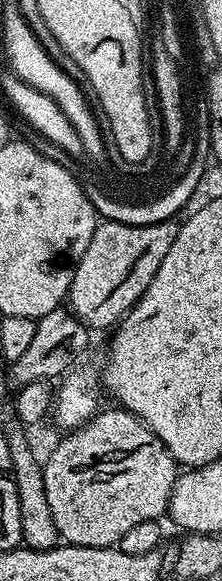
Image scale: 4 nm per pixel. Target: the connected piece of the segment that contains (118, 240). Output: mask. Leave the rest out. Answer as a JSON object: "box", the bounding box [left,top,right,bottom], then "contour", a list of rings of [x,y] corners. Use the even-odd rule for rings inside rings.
{"box":[67,221,178,331],"contour":[[[98,221],[91,236],[91,244],[73,269],[73,279],[67,295],[68,309],[88,326],[90,331],[108,331],[116,327],[125,313],[147,292],[167,248],[177,235],[178,223],[152,222],[146,226],[132,226],[126,222]],[[109,326],[109,327],[108,327]]]}

